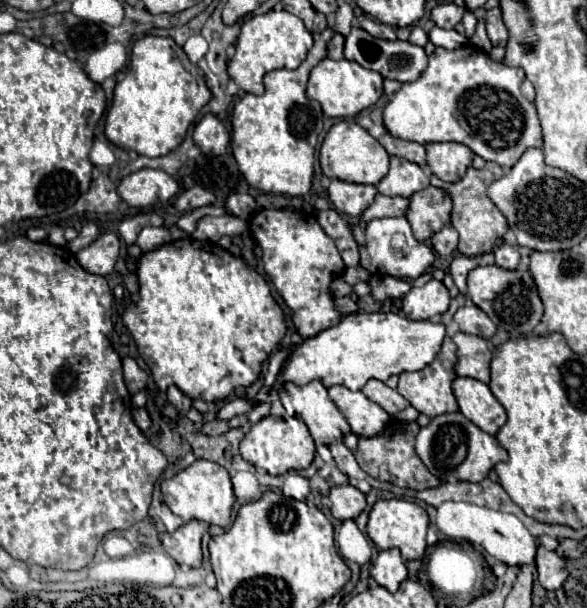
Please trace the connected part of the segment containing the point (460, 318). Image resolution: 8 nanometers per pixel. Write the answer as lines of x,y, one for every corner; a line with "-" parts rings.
467,302
463,308
459,308
457,314
453,316
453,320
459,324
461,332
465,332
465,334
491,338
497,332
497,326
489,320
489,316
471,302

